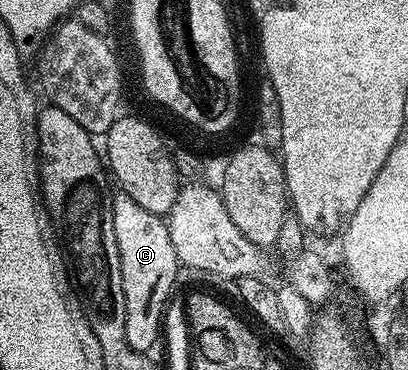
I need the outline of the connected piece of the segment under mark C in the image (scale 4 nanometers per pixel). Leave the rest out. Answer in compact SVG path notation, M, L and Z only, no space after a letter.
M122 192L112 195L112 211L114 212L114 240L118 240L118 260L122 264L122 296L126 296L126 340L130 348L139 354L148 354L151 346L161 341L164 312L168 307L176 289L176 270L181 269L180 261L176 259L174 244L170 240L168 223L154 212L146 212L142 204L130 200Z

